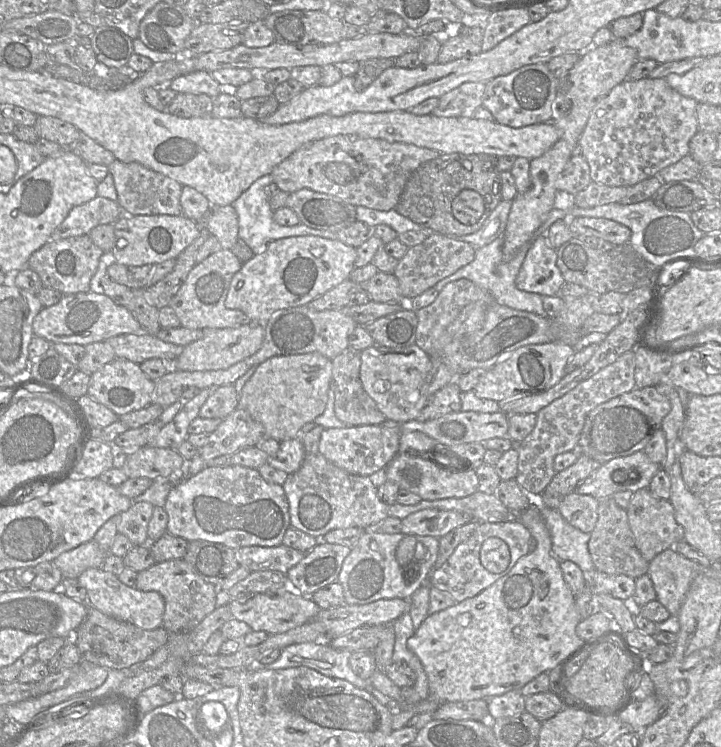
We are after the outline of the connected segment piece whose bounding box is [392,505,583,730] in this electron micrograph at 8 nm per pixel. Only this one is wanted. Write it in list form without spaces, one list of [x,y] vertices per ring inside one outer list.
[[[530,505],[526,510],[519,514],[519,521],[529,530],[532,537],[536,540],[536,549],[522,556],[516,564],[491,586],[486,588],[475,597],[458,602],[455,605],[435,613],[429,613],[423,620],[419,628],[407,640],[408,649],[413,652],[421,661],[429,681],[430,694],[425,700],[421,700],[417,704],[405,705],[397,707],[393,711],[392,727],[393,730],[406,727],[408,722],[416,714],[420,713],[434,713],[434,711],[443,703],[469,701],[478,699],[487,699],[488,697],[502,695],[509,691],[520,691],[520,689],[533,680],[541,673],[548,673],[550,670],[559,666],[559,671],[564,668],[567,661],[579,650],[580,644],[583,640],[578,637],[576,627],[581,618],[575,604],[575,596],[571,592],[569,586],[564,580],[562,570],[560,568],[560,561],[552,553],[552,541],[549,530],[544,522],[540,510],[535,506]]]

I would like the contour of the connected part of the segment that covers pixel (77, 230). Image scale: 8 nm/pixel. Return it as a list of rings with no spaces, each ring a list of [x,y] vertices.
[[[97,195],[89,202],[72,208],[52,233],[50,240],[89,235],[90,231],[98,225],[114,225],[122,214],[123,211],[117,201]]]

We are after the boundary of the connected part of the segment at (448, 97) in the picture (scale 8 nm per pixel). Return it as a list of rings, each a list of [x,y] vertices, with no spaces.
[[[466,82],[442,97],[433,114],[441,117],[474,117],[475,110],[483,105],[486,84]]]

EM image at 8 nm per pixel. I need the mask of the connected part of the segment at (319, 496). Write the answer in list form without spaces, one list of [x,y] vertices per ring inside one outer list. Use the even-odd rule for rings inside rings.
[[[322,426],[301,433],[305,456],[300,469],[288,474],[283,484],[289,503],[290,526],[316,538],[334,529],[367,528],[388,517],[389,505],[378,495],[377,487],[368,476],[351,474],[330,462],[319,450]]]

